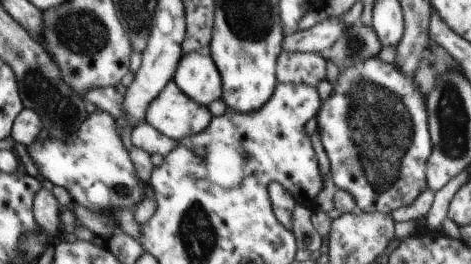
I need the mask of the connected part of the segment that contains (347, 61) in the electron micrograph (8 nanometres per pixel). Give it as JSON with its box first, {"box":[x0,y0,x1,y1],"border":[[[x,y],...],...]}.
{"box":[326,23,381,71],"border":[[[361,23],[348,26],[345,33],[327,50],[326,56],[337,65],[339,71],[345,71],[355,63],[377,57],[381,48],[381,42],[373,27]]]}

